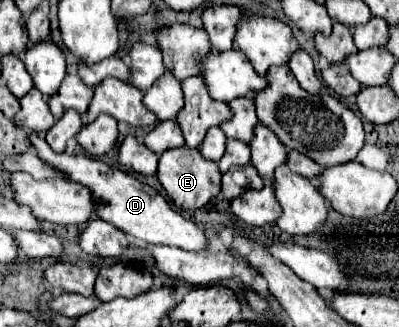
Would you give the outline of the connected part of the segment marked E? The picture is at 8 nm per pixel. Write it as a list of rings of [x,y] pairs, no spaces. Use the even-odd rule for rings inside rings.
[[[185,146],[163,152],[163,156],[159,158],[157,178],[159,178],[161,186],[167,190],[173,204],[177,208],[183,208],[183,210],[203,208],[213,196],[217,196],[221,192],[219,166],[215,162],[203,158],[199,150],[191,150],[191,148],[185,148]]]

